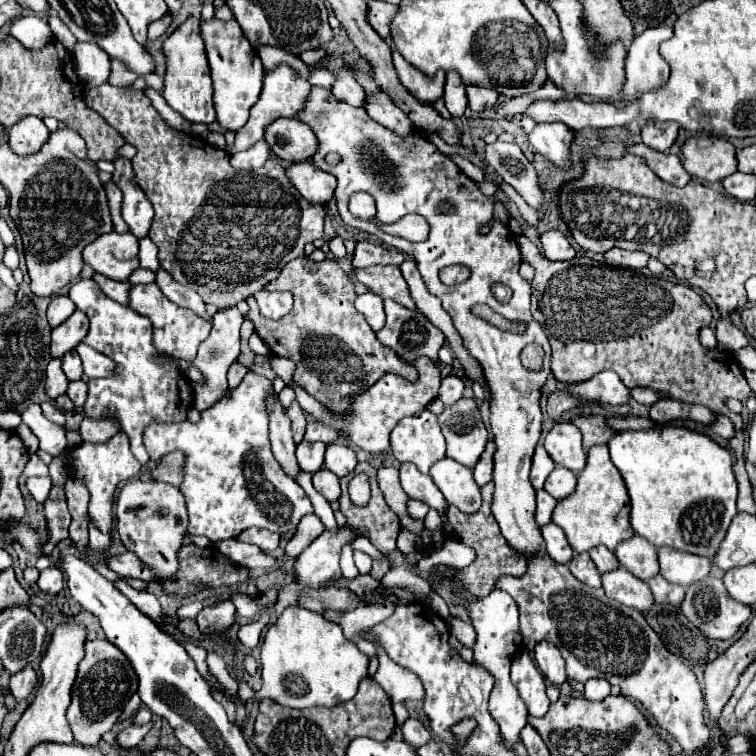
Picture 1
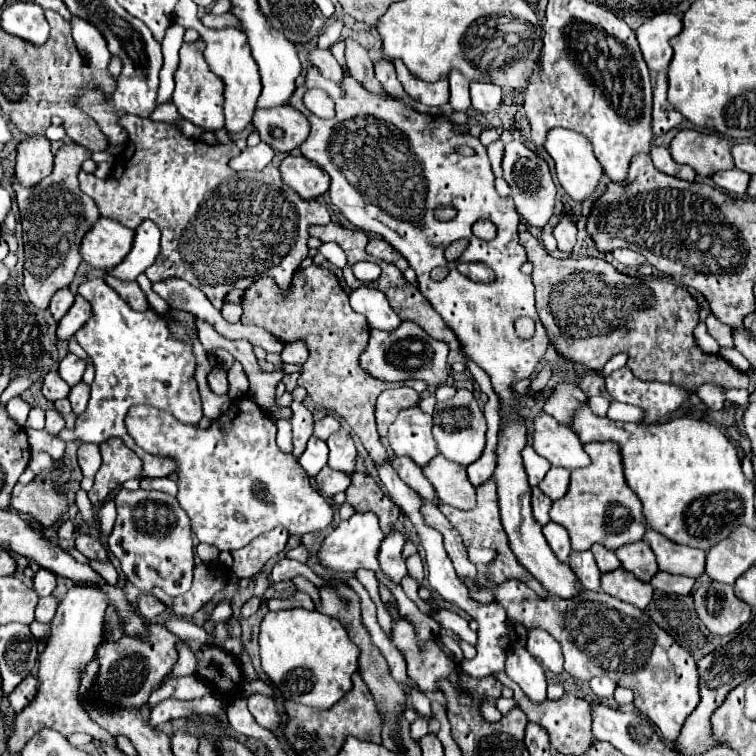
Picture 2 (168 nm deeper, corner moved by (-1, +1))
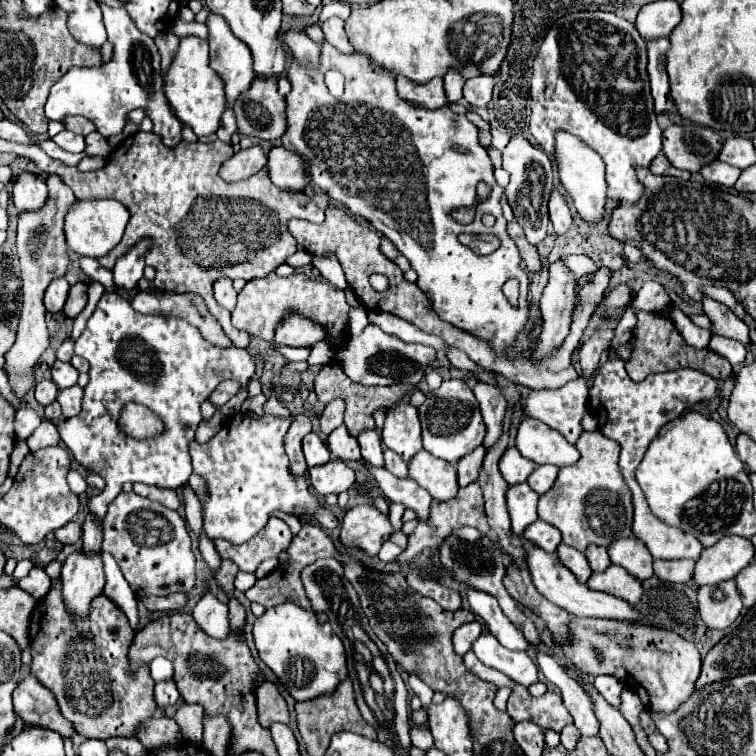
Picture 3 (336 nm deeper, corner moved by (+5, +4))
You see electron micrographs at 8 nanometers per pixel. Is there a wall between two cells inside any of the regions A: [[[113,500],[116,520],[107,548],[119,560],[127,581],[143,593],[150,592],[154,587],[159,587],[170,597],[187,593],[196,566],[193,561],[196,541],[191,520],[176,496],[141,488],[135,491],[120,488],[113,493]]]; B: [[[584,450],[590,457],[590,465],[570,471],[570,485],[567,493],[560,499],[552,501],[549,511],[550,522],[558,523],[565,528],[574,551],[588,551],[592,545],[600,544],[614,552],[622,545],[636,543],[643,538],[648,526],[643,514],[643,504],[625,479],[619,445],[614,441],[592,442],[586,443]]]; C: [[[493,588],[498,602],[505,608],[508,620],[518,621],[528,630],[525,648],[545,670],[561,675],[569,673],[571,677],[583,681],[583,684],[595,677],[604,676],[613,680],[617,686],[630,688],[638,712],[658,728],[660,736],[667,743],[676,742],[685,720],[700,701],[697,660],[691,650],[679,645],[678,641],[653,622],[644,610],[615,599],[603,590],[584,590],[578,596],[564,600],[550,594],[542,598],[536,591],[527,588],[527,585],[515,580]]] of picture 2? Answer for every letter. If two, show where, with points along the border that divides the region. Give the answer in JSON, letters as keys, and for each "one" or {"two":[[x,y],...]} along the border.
{"A":"one","B":"one","C":{"two":[[528,630],[536,626],[542,628],[552,637],[560,647],[563,656],[564,672]]}}

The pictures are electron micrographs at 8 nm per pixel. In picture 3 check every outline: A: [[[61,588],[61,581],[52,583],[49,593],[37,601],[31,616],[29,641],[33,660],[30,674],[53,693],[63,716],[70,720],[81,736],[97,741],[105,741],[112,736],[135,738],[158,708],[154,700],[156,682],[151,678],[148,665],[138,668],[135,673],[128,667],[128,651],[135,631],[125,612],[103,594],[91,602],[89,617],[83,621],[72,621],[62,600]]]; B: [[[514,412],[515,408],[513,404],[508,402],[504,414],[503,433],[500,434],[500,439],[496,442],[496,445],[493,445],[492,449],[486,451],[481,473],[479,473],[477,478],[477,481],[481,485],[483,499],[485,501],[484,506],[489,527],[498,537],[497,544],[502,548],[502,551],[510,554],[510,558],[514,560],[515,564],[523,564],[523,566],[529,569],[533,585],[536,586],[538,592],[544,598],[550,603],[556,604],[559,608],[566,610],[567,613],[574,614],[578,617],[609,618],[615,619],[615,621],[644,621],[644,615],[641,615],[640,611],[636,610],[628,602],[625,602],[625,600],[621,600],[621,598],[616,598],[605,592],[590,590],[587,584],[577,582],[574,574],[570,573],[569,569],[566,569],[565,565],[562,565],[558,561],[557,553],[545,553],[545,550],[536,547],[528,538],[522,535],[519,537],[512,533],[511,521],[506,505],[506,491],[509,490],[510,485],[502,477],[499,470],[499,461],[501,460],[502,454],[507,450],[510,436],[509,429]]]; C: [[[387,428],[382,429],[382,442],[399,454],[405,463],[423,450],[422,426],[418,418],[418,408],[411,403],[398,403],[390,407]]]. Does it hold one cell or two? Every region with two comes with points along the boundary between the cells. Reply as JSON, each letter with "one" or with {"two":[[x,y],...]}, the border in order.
{"A":"one","B":{"two":[[520,537],[520,545],[524,552],[523,563]]},"C":"one"}

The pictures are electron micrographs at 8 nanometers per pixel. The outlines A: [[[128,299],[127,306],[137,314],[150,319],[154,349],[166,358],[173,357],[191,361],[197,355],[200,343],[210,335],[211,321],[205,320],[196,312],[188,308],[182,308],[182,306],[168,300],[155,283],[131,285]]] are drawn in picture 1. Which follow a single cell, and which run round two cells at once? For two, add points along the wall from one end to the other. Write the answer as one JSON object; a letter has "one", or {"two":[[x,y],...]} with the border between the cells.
{"A":"one"}

